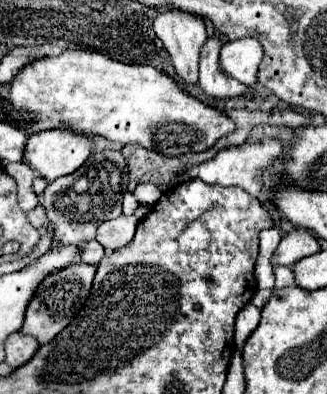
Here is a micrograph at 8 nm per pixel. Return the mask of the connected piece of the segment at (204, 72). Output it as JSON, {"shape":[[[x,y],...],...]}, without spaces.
{"shape":[[[207,37],[201,49],[199,61],[199,87],[211,97],[237,97],[247,91],[247,87],[233,77],[229,77],[219,65],[221,41],[217,37]]]}

